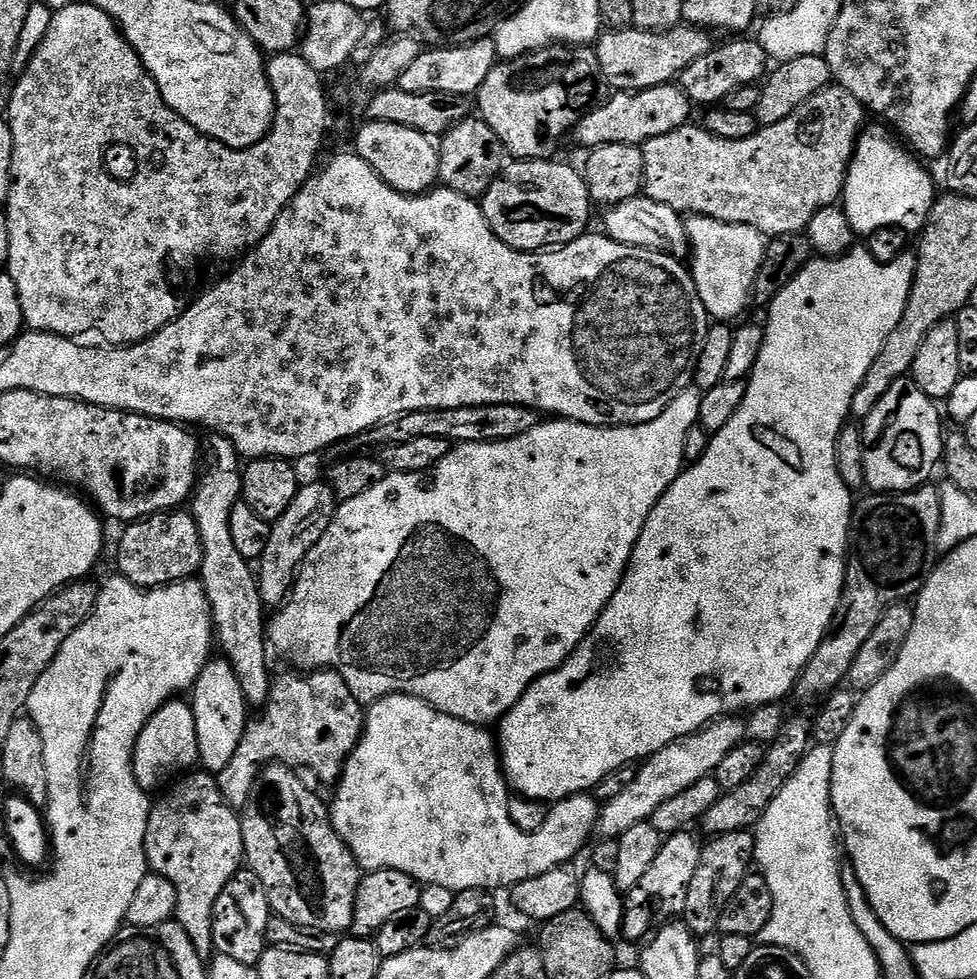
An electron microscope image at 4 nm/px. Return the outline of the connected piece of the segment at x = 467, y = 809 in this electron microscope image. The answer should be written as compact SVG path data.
M383 696L380 700L372 701L364 717L364 732L360 736L358 746L350 754L350 758L344 764L344 772L335 785L336 797L330 800L330 819L336 827L336 832L348 843L356 861L366 870L377 868L389 868L390 870L402 870L402 874L410 874L421 885L446 886L451 892L465 892L471 888L483 888L485 890L497 890L496 888L511 889L521 884L523 880L534 878L538 874L546 874L550 870L567 865L580 852L580 847L588 840L592 827L597 827L600 818L601 805L597 797L592 794L571 796L568 800L562 800L551 805L546 826L537 832L523 832L514 826L510 818L508 802L510 799L510 785L504 775L497 741L487 727L470 722L462 722L458 718L450 718L450 714L442 714L434 706L422 702L416 696Z

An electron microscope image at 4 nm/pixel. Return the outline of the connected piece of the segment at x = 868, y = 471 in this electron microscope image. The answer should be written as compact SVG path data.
M901 378L893 382L890 390L882 394L878 406L863 417L862 466L864 483L876 494L899 494L911 492L929 483L932 471L937 471L944 455L946 432L940 429L942 412L929 396L922 394L910 378Z

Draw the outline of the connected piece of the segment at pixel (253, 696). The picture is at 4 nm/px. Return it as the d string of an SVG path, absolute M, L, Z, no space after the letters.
M220 438L217 441L216 461L203 469L190 497L190 514L198 526L202 548L198 579L212 611L214 640L224 651L221 652L223 659L232 665L234 674L238 674L238 686L242 686L242 694L249 705L263 706L268 702L268 691L272 689L273 681L273 677L268 676L270 648L266 643L266 616L264 620L260 613L262 601L257 573L253 565L238 554L230 539L232 507L242 500L238 464L236 468L238 456L228 440Z

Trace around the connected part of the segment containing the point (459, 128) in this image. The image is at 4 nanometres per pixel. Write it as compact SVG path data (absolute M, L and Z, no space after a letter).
M469 118L458 122L438 140L440 161L439 183L463 196L479 198L484 195L494 178L499 176L500 169L506 163L506 153L502 142L479 118Z

